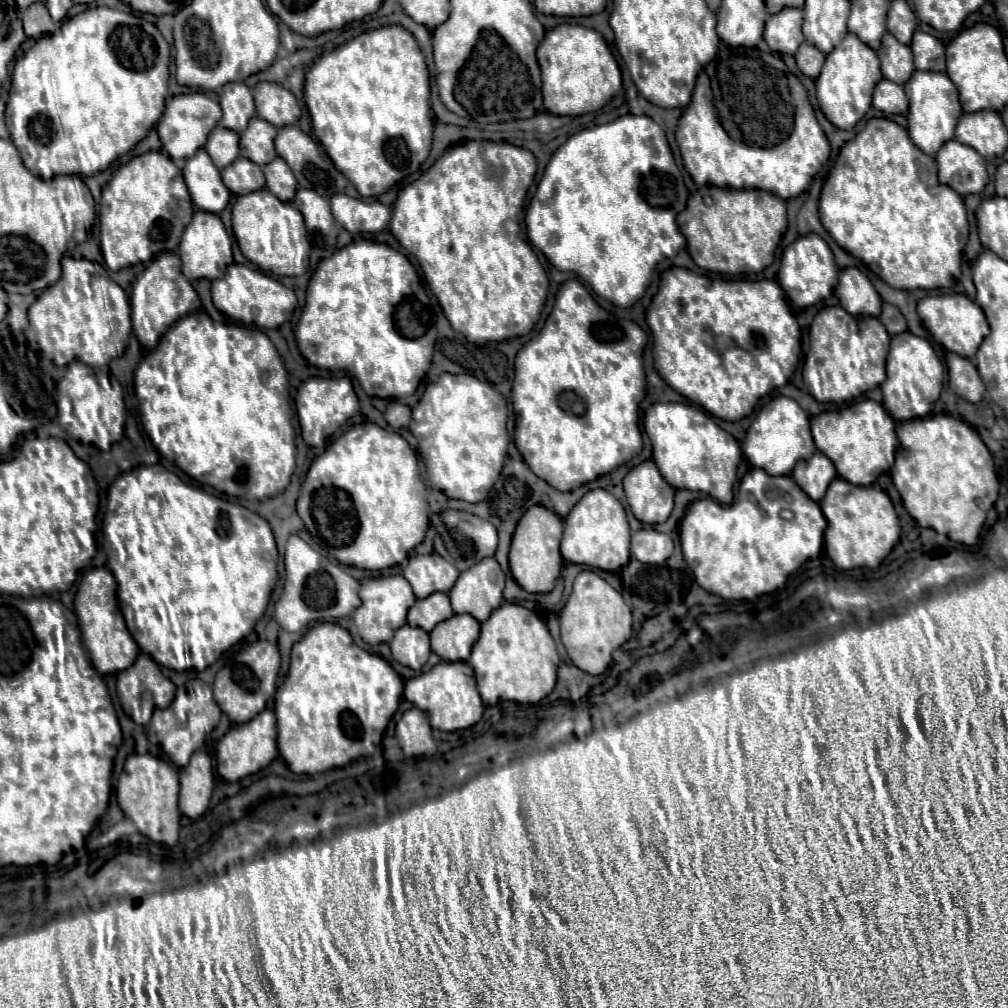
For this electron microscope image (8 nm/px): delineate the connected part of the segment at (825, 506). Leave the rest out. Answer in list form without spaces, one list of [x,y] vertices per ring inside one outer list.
[[[835,477],[819,505],[829,523],[825,529],[825,551],[833,559],[833,563],[841,569],[855,569],[855,567],[875,569],[899,541],[901,533],[899,517],[895,513],[889,495],[877,485],[861,487],[841,477]]]

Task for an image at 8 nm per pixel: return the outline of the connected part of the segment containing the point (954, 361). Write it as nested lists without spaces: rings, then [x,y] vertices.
[[[947,353],[947,369],[949,369],[949,387],[957,395],[961,395],[971,403],[983,399],[985,385],[971,359],[961,357],[957,353]]]

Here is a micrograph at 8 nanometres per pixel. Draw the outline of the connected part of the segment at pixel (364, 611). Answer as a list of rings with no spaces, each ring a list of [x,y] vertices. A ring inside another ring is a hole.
[[[401,575],[377,577],[377,579],[365,579],[365,581],[361,581],[359,597],[361,597],[361,603],[363,603],[363,605],[359,605],[359,607],[355,609],[353,621],[355,621],[355,625],[357,625],[357,631],[359,631],[361,639],[363,639],[365,643],[371,643],[371,645],[391,641],[395,629],[405,623],[407,611],[409,611],[409,607],[415,603],[413,591],[409,589],[409,583],[407,583],[405,577],[401,577]]]

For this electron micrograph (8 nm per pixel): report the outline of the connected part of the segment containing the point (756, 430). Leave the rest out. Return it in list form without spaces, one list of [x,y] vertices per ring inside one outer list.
[[[785,395],[775,397],[759,411],[755,421],[747,429],[743,453],[753,467],[765,469],[769,475],[791,475],[793,465],[801,457],[811,457],[815,453],[815,443],[809,429],[809,415],[799,407],[795,399]]]

